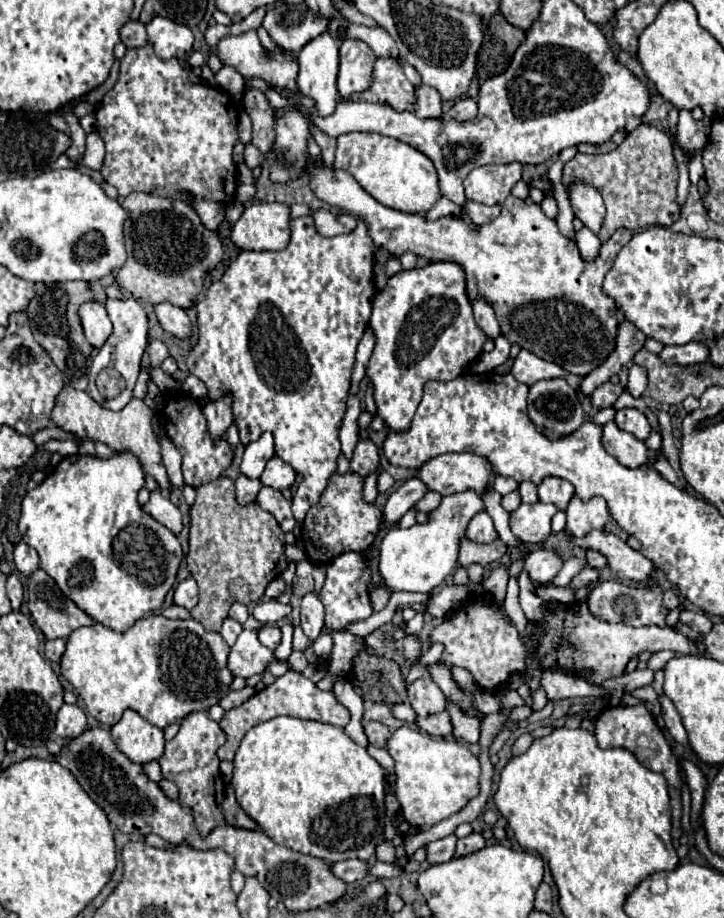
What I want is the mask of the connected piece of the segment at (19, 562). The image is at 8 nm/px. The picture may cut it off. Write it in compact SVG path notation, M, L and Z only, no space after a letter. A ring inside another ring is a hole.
M24 542L14 548L14 564L24 576L32 576L38 570L38 552Z

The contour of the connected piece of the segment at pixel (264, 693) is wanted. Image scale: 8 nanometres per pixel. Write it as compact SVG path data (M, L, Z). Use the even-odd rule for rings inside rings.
M288 670L284 676L276 678L274 684L256 692L248 702L244 702L242 706L232 708L224 714L224 718L220 720L220 728L226 734L226 744L218 748L218 758L220 760L234 760L234 754L236 754L242 738L246 736L246 732L250 728L254 728L256 724L266 722L266 720L276 718L276 716L294 716L294 718L304 718L304 720L326 722L332 726L346 726L350 722L348 708L336 700L334 692L324 692L314 682L304 678L302 674Z

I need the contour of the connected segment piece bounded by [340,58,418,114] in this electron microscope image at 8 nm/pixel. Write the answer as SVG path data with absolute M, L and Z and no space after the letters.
M378 58L374 72L372 72L372 84L358 94L352 94L348 98L340 98L342 102L380 102L392 106L396 112L416 112L416 90L404 76L402 66L394 58Z

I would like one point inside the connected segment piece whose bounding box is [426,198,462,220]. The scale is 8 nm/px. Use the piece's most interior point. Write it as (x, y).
(442, 208)

